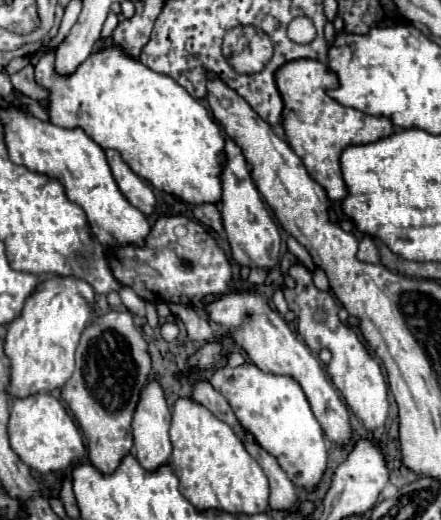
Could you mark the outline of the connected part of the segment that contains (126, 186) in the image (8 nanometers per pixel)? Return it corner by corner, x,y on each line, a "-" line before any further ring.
108,149
106,151
106,159
108,159
108,165
112,169
112,175
116,179
116,185
118,189
122,191
122,195
136,207
140,209
142,213
146,215
154,215
156,213
156,197
150,189
150,185
140,179
120,157
120,153
116,153
114,149

